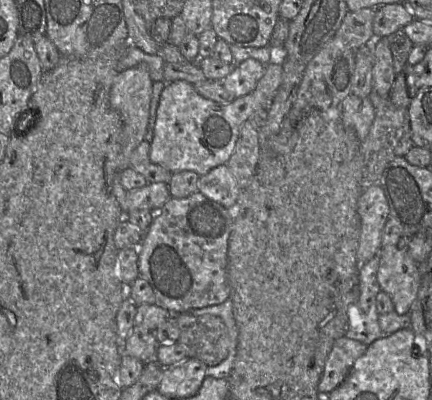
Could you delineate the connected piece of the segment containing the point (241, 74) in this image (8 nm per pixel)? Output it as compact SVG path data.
M254 58L236 63L235 68L222 79L222 85L233 99L244 96L256 89L258 81L264 74L265 66Z

